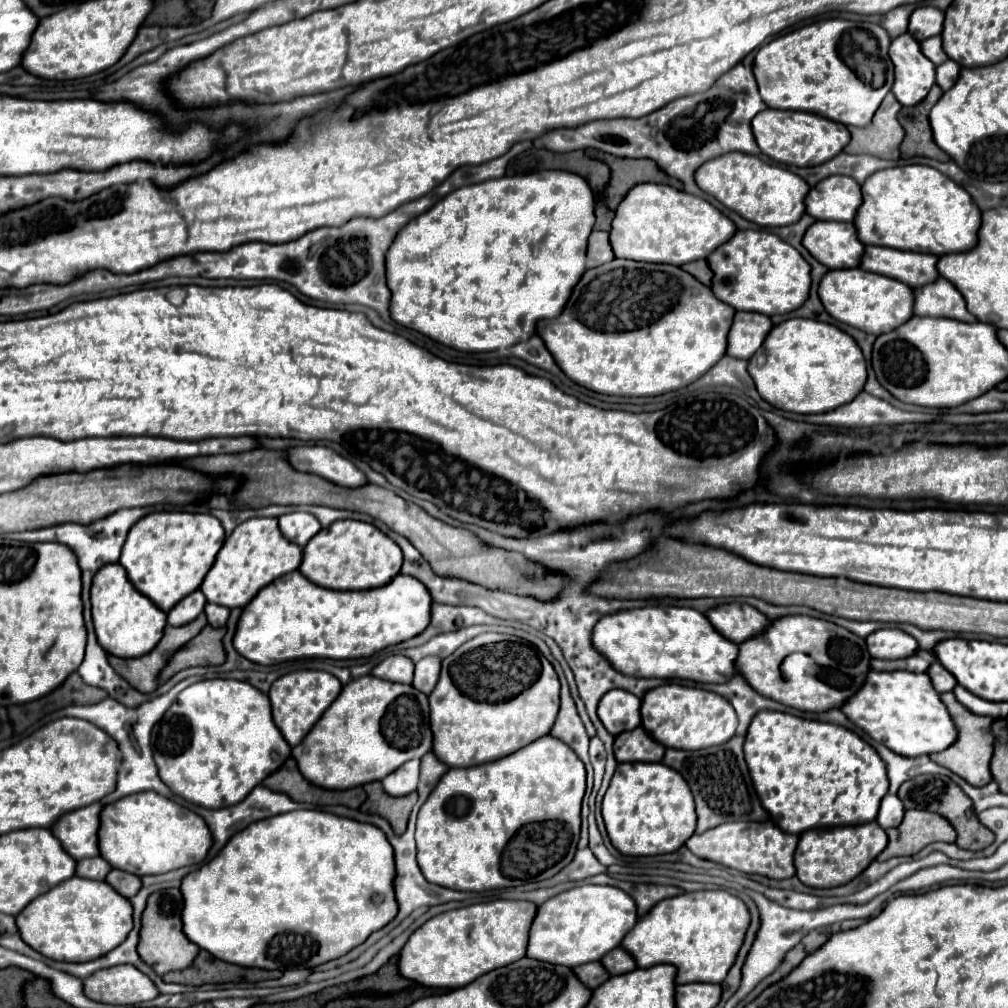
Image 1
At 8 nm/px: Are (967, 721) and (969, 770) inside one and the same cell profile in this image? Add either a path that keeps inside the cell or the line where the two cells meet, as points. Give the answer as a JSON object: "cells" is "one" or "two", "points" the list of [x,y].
{"cells":"one","points":[[972,746]]}

